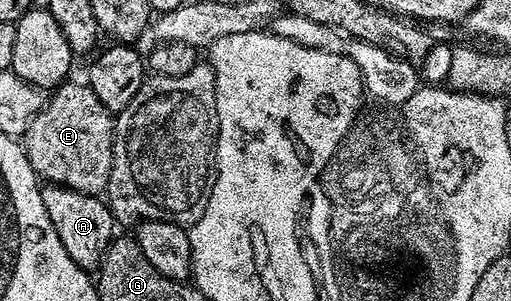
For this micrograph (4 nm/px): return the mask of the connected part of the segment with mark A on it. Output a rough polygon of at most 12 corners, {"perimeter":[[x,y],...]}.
{"perimeter":[[43,189],[49,223],[77,267],[98,270],[117,222],[106,200]]}

